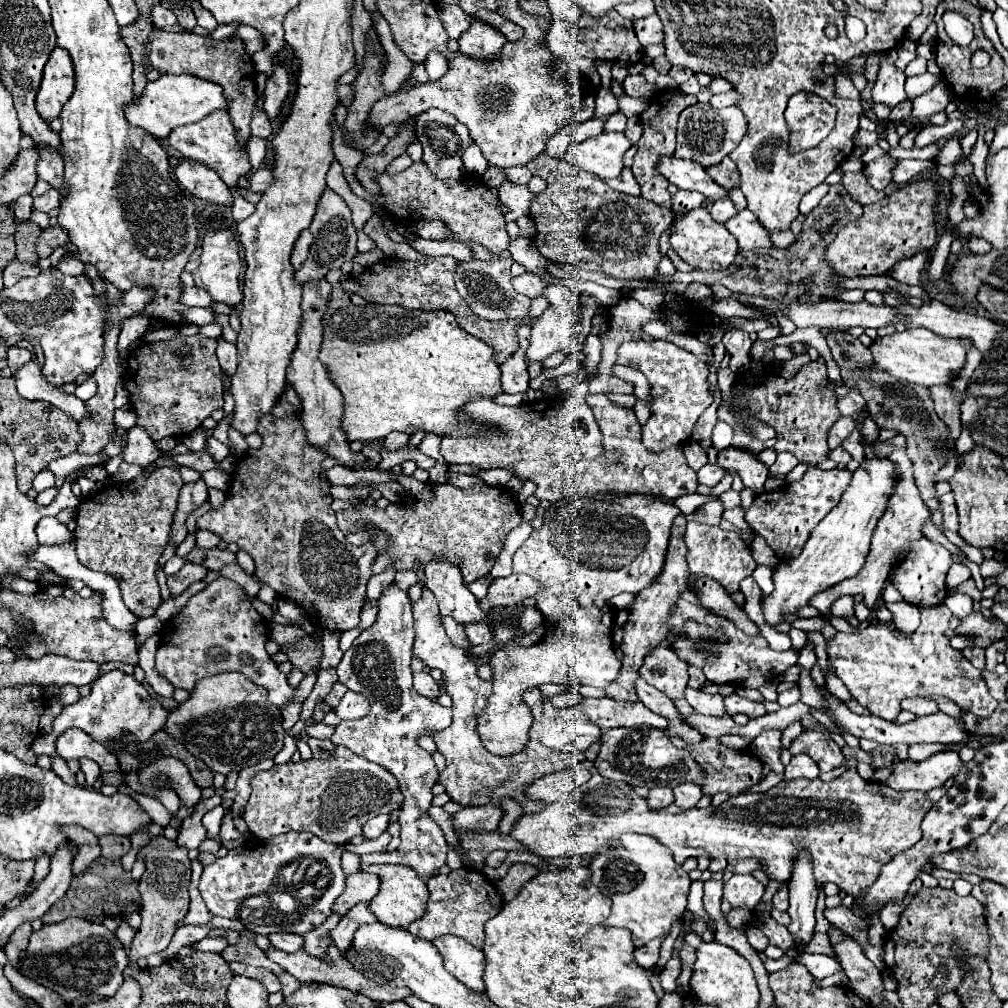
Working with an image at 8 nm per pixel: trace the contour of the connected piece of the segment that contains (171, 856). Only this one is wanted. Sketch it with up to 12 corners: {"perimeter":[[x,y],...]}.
{"perimeter":[[165,836],[137,858],[141,926],[129,958],[165,950],[189,910],[191,860]]}

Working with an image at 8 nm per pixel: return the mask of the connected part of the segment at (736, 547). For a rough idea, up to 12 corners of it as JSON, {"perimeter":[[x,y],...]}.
{"perimeter":[[687,522],[691,576],[737,592],[757,568],[739,532]]}

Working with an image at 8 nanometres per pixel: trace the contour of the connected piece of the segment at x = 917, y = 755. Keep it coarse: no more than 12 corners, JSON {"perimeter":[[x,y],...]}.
{"perimeter":[[941,744],[909,746],[909,758],[925,760],[939,750]]}

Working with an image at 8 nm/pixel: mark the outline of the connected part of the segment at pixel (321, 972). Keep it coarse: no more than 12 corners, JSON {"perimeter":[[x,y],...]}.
{"perimeter":[[335,944],[325,958],[267,950],[299,982],[361,992],[371,1000],[405,1000],[409,988],[373,984],[343,960]]}

